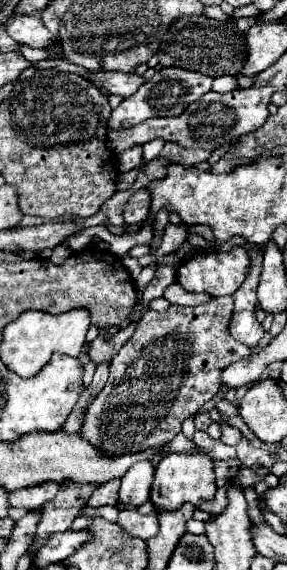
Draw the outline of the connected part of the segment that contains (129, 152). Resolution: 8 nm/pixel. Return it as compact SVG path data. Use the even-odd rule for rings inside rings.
M141 145L129 147L119 153L119 171L131 171L141 165Z

